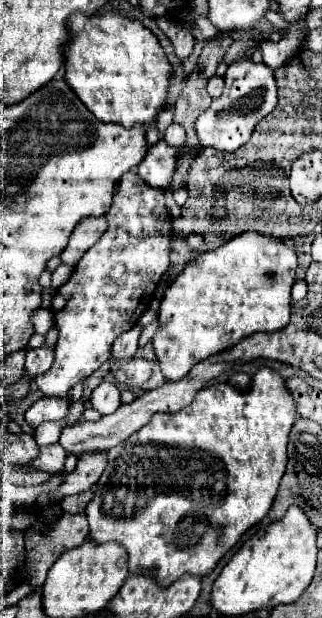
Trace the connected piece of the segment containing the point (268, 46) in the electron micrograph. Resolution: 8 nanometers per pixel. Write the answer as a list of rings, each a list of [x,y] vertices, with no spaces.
[[[304,16],[294,20],[290,24],[290,30],[288,30],[288,36],[284,36],[282,40],[278,42],[272,42],[272,40],[266,40],[262,46],[260,46],[260,52],[264,56],[264,62],[276,70],[278,66],[284,66],[292,56],[298,54],[300,50],[300,40],[304,38],[306,34],[306,26],[304,26]]]

